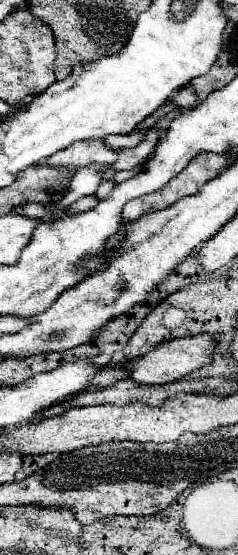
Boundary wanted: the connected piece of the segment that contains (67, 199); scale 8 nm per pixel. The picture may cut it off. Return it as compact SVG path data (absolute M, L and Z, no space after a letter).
M91 164L83 170L79 170L79 174L75 174L75 180L73 180L73 186L69 192L65 192L65 196L55 204L57 210L63 210L67 208L69 204L73 204L77 198L81 196L87 196L87 194L95 194L101 178L99 178L99 164Z

